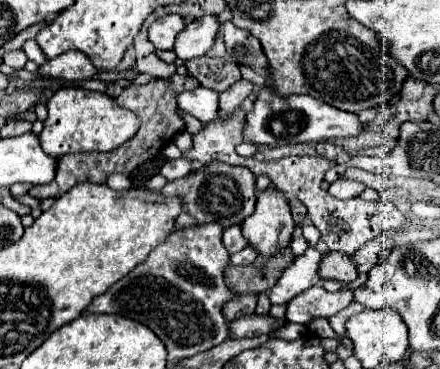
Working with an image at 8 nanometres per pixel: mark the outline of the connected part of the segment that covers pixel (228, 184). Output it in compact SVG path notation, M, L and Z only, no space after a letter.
M210 162L198 172L190 172L188 176L182 176L178 180L168 182L162 190L164 196L180 194L184 196L184 210L176 220L176 228L188 228L198 226L206 222L218 222L224 228L242 224L256 206L256 178L246 166L230 166L226 162Z

